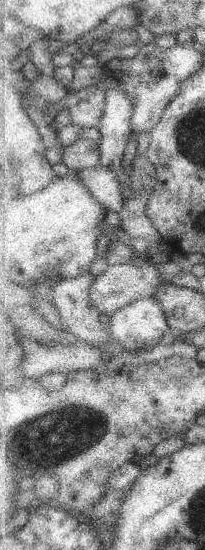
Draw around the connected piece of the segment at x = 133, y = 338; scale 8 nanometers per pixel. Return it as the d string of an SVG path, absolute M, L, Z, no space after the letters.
M148 298L119 310L109 322L110 333L124 349L148 351L172 330L164 305Z

